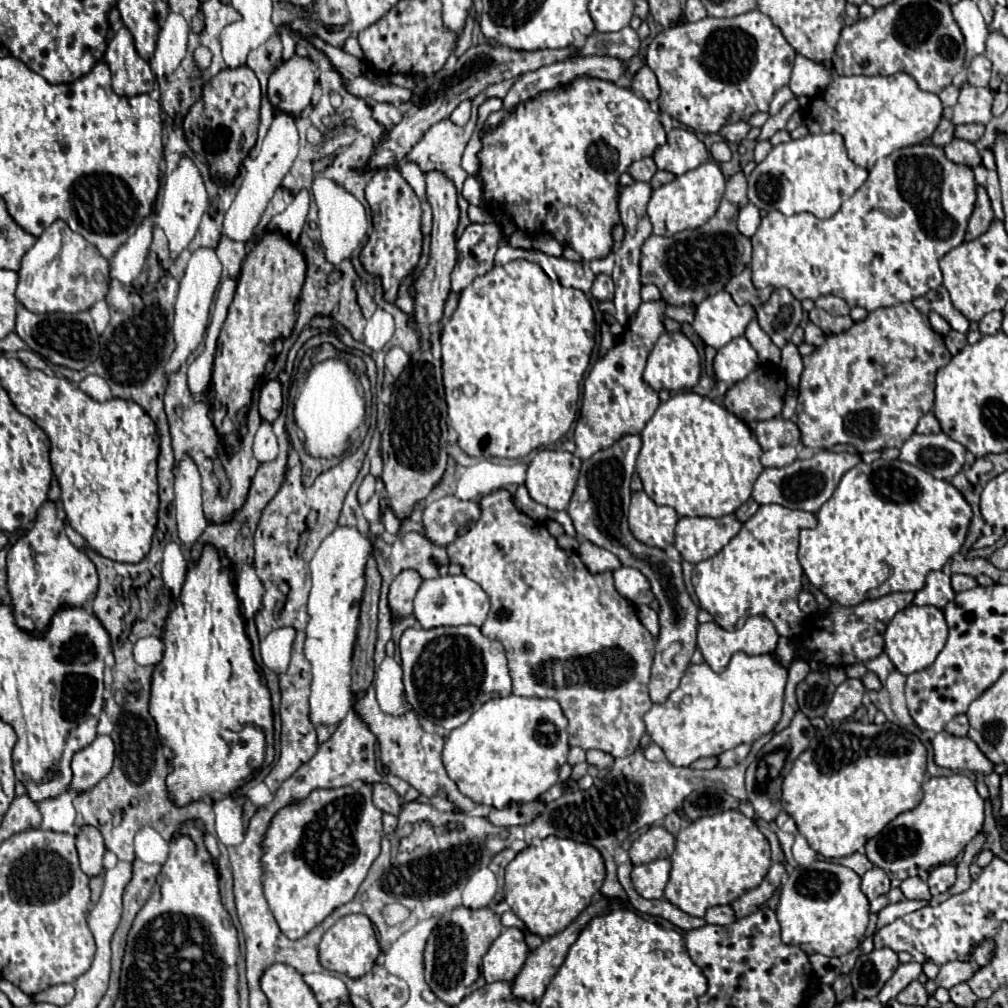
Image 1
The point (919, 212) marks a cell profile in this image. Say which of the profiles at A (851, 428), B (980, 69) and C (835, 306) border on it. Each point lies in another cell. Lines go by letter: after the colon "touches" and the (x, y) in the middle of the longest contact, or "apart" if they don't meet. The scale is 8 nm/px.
A: touches (890, 305)
B: apart
C: touches (838, 296)

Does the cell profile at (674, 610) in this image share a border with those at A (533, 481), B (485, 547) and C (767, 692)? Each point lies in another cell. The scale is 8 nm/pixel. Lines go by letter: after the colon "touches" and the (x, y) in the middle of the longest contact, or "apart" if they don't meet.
A: touches (575, 485)
B: touches (650, 673)
C: touches (675, 688)

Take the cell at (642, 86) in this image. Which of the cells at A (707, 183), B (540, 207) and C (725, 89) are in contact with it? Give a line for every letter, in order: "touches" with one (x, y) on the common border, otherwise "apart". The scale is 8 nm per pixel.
A: apart
B: touches (641, 96)
C: touches (657, 81)

